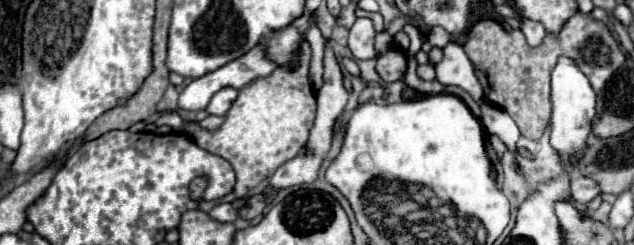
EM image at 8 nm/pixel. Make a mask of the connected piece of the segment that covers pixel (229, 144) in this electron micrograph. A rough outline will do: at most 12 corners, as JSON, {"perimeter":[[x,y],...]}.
{"perimeter":[[300,65],[238,91],[216,131],[178,133],[228,159],[236,201],[304,147],[316,117]]}

